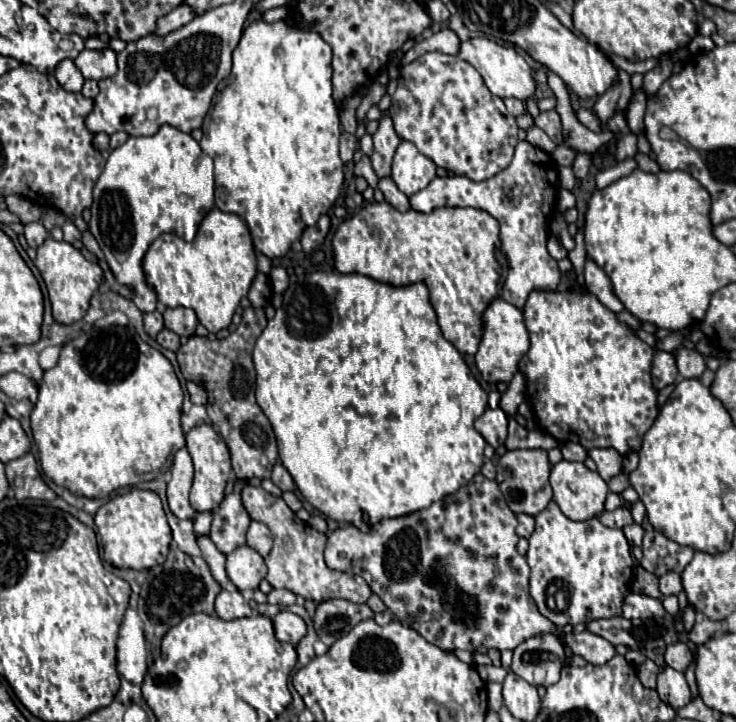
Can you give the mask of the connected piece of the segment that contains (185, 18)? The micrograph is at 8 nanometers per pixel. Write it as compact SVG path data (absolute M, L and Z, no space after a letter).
M179 5L177 9L173 9L169 15L165 15L165 17L161 17L159 21L157 21L157 35L167 35L167 33L171 33L171 31L175 31L175 29L179 29L179 27L183 27L185 23L189 23L191 19L195 19L195 9L191 7L191 5Z

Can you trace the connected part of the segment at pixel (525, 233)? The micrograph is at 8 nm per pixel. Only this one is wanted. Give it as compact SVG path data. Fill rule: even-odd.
M519 141L515 147L513 161L507 169L497 173L493 179L475 183L467 177L435 177L425 189L409 197L411 209L429 213L437 207L475 207L491 213L501 225L501 245L509 263L507 279L501 289L501 297L523 309L531 291L555 291L561 281L557 261L547 253L547 227L555 211L559 191L557 169L549 153L533 147L527 141Z

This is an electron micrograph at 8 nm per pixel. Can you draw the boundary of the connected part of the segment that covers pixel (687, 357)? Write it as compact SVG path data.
M677 347L673 349L673 357L675 357L675 363L677 363L677 369L679 369L679 375L683 379L699 379L705 371L705 357L701 353L697 353L695 349L691 347Z

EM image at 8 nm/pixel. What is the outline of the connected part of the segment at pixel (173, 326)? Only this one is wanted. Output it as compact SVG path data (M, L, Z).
M175 307L175 309L165 309L165 327L175 331L177 335L193 335L198 325L196 313L189 308Z

